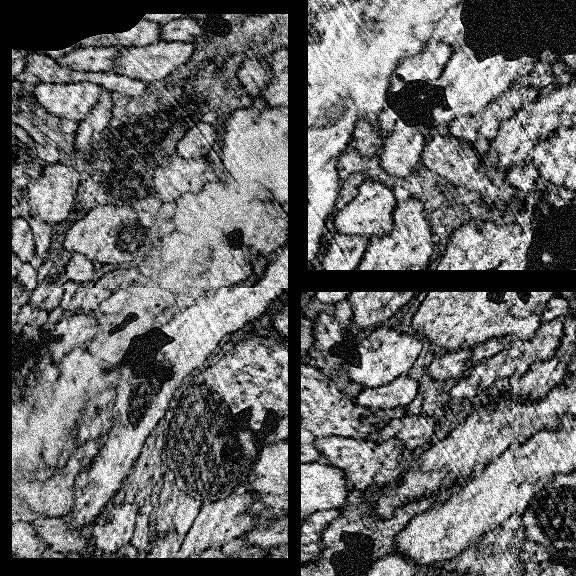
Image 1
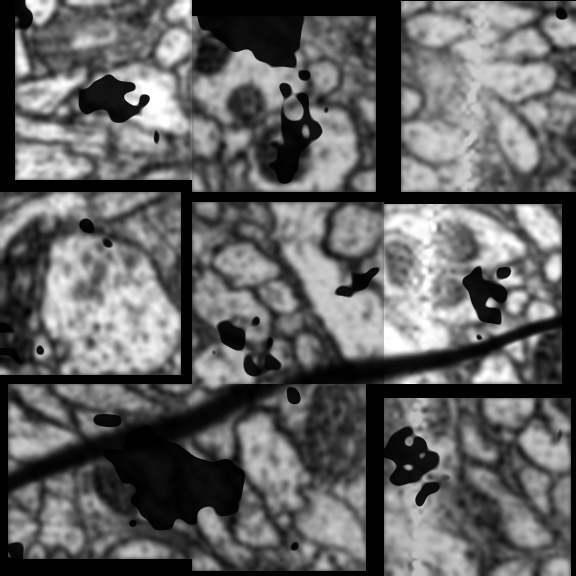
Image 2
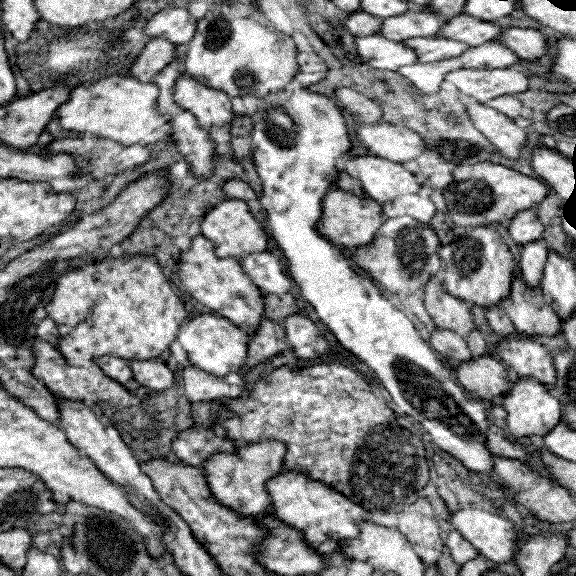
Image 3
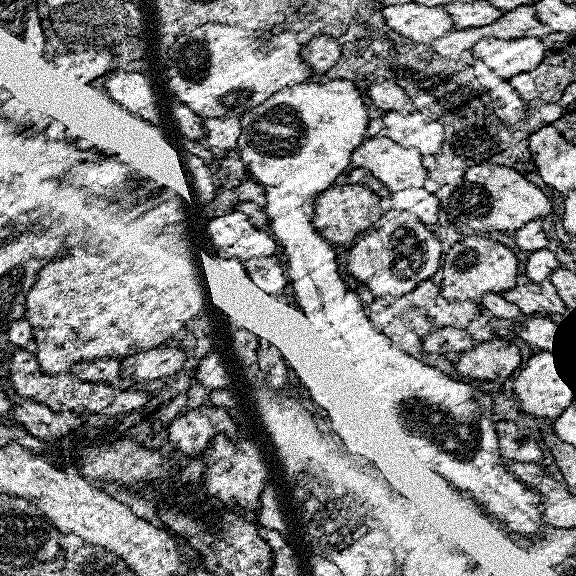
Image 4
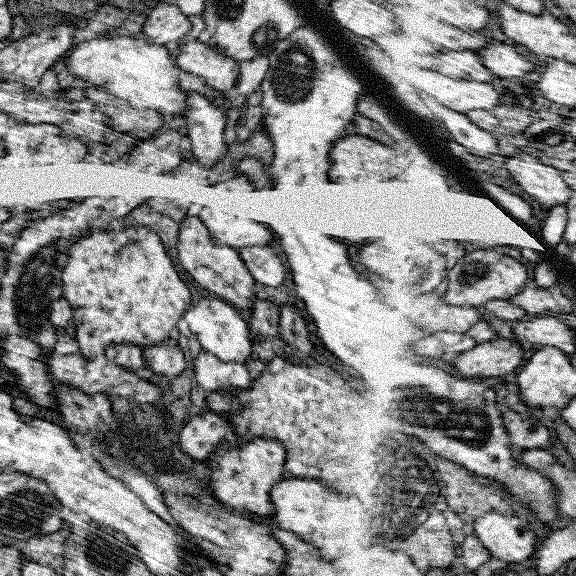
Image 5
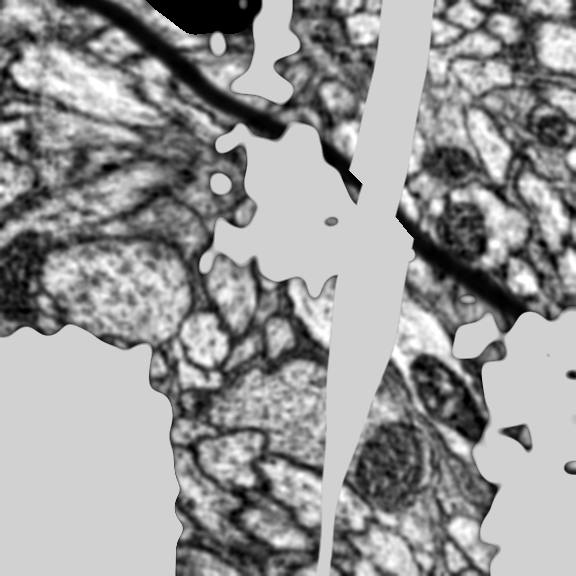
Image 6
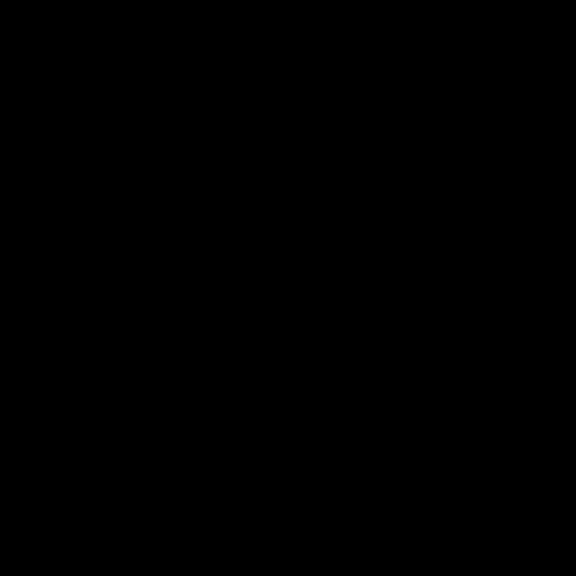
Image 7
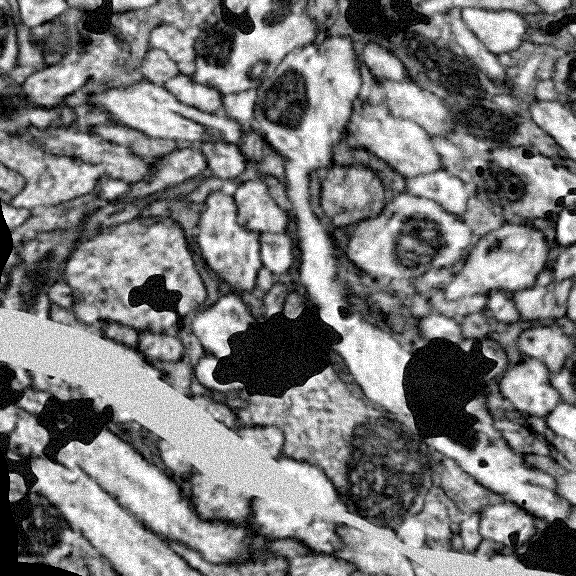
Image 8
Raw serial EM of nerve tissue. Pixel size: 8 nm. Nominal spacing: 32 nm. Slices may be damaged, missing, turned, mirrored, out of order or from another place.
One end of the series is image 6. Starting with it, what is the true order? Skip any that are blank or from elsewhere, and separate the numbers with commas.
6, 3, 2, 5, 4, 1, 8

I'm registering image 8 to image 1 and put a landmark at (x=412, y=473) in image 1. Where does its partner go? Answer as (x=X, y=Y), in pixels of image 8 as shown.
(x=182, y=509)

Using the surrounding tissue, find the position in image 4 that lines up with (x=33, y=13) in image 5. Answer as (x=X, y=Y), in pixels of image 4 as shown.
(x=67, y=36)

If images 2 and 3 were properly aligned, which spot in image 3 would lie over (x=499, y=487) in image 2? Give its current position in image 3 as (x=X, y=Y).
(x=534, y=475)

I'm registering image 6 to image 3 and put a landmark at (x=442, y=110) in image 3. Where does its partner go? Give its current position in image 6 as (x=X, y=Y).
(x=446, y=108)

